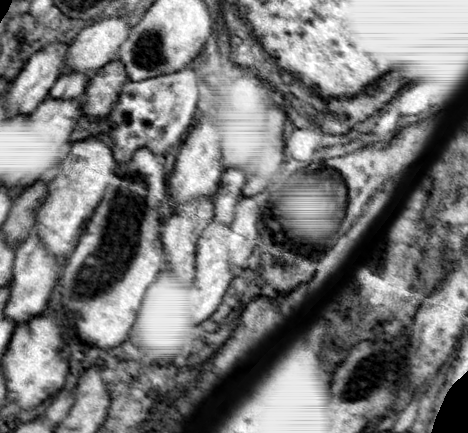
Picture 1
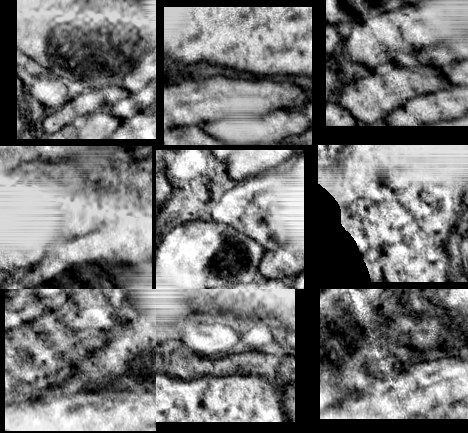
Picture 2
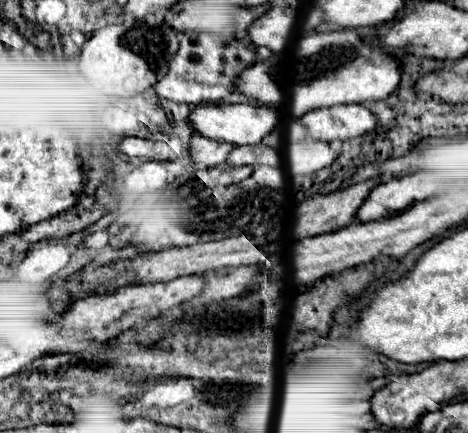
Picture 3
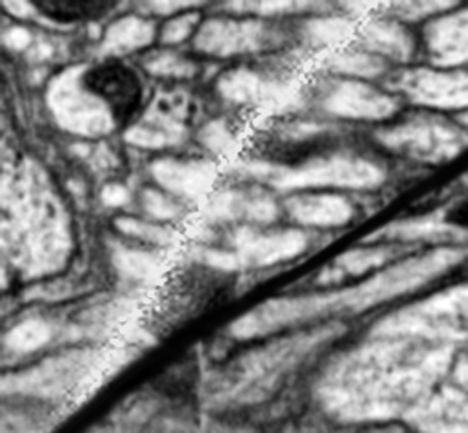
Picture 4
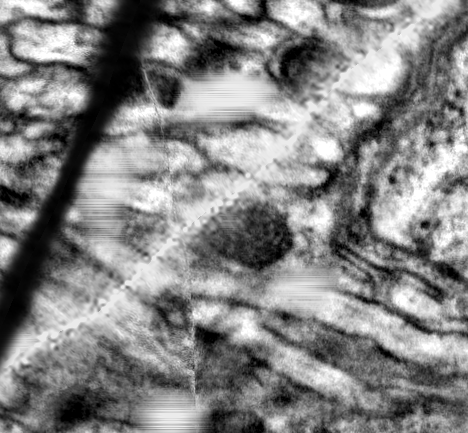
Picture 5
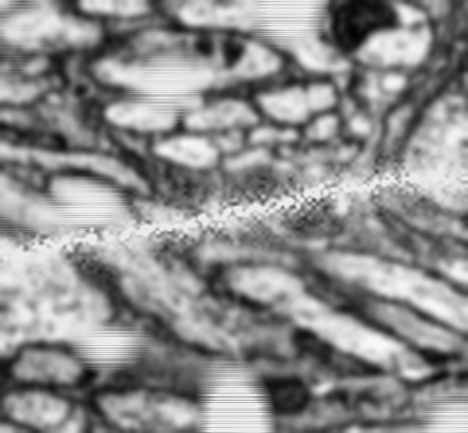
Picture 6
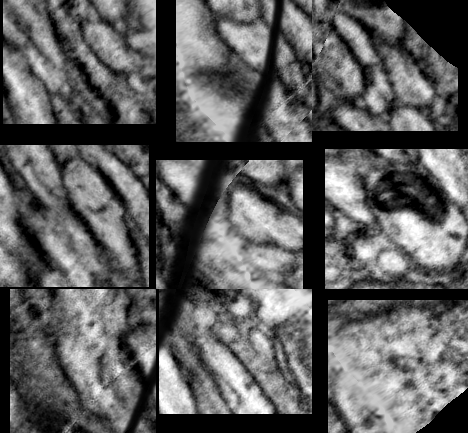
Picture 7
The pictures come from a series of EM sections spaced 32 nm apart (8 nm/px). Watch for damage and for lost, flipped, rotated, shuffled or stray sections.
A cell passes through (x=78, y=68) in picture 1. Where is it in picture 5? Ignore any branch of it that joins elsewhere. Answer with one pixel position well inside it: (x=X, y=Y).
(x=299, y=12)

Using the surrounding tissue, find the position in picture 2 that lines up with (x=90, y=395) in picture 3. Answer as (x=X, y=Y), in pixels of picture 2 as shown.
(x=28, y=350)

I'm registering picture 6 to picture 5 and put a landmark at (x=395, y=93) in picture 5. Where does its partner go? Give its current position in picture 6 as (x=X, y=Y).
(x=418, y=61)

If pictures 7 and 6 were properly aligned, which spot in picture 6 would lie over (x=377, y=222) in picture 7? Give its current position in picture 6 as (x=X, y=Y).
(x=359, y=62)

